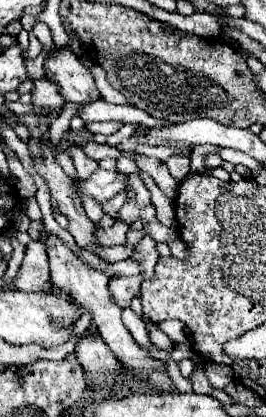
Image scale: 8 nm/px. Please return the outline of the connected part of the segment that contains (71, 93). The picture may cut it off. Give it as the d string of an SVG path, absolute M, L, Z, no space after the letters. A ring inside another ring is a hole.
M58 48L44 60L48 78L58 84L60 96L70 102L94 102L100 98L94 78L70 48Z

